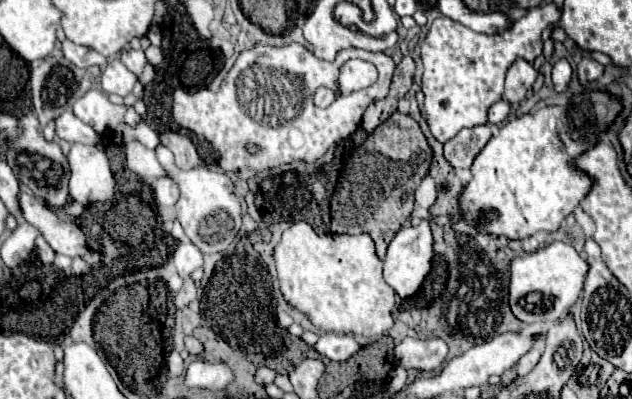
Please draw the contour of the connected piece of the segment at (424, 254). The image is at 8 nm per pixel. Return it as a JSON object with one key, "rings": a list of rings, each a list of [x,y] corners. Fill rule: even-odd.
{"rings":[[[423,219],[418,226],[400,228],[394,240],[390,242],[386,258],[384,258],[384,280],[388,286],[394,288],[394,292],[400,298],[410,298],[422,288],[426,276],[432,270],[432,258],[434,258],[432,244],[434,240],[432,240],[431,228],[426,219]]]}

